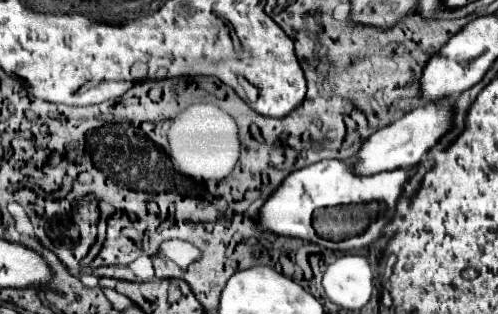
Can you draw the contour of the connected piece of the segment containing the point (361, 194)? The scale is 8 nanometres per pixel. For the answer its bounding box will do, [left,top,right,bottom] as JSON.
[259,159,415,251]

